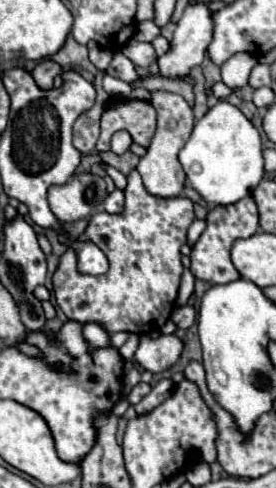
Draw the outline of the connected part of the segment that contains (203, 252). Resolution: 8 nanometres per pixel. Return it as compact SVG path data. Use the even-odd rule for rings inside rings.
M252 196L242 198L240 202L236 202L236 206L216 206L208 212L206 216L206 230L202 232L202 236L198 238L198 242L192 246L192 274L200 280L206 280L210 284L226 284L232 282L236 278L240 278L238 270L234 268L232 260L230 260L230 248L234 244L234 240L238 238L248 238L252 234L256 234L260 230L260 214L258 214L258 206L256 200Z

